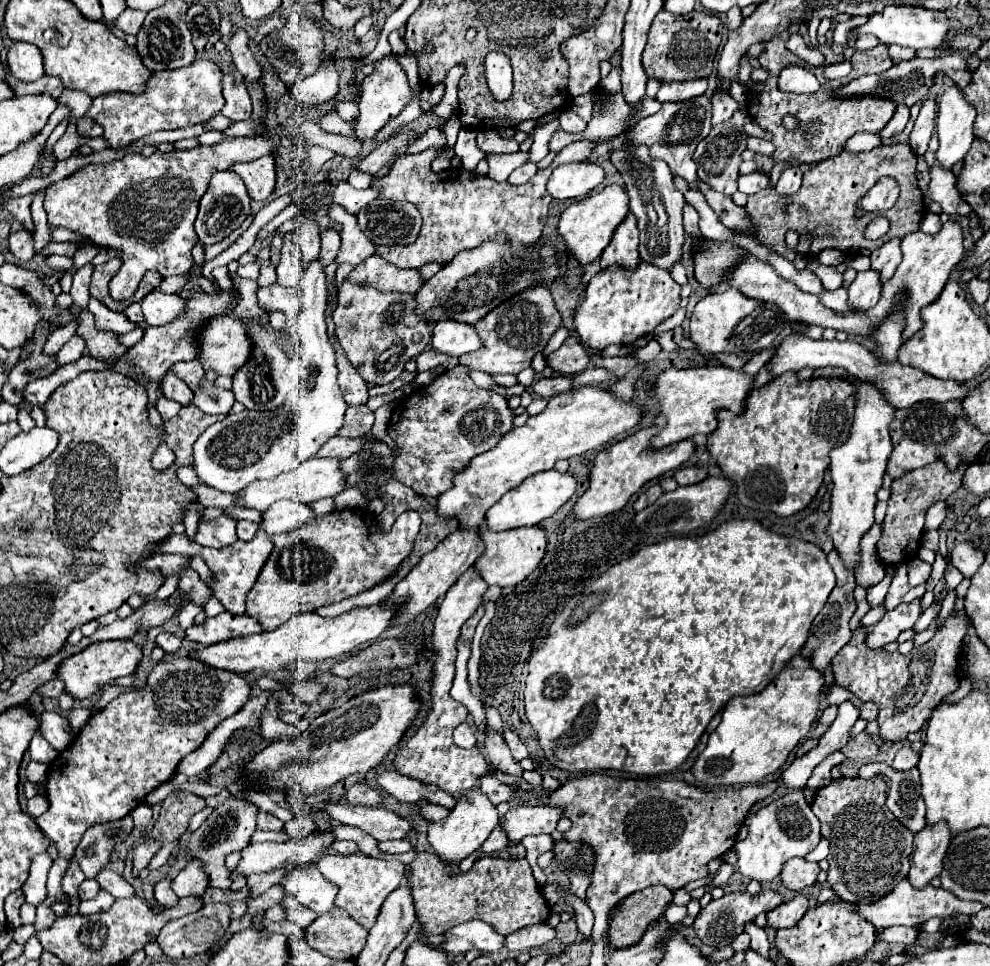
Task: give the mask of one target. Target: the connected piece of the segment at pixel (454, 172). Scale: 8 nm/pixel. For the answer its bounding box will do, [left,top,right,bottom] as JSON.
[370,147,554,268]

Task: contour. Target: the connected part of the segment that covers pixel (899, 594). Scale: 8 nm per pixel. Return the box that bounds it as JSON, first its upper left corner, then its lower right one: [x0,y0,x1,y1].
[882,562,926,610]

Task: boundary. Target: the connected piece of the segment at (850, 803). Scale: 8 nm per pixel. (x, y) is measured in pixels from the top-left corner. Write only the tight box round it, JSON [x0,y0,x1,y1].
[810,776,914,904]

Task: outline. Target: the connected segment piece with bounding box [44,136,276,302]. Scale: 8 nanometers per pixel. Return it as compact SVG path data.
M246 136L184 152L162 154L156 150L148 158L134 154L116 162L88 164L46 188L44 210L50 226L62 226L80 236L122 236L124 264L110 280L108 290L116 302L124 302L136 292L148 270L158 268L162 276L186 276L190 272L194 264L190 250L198 242L194 232L198 202L214 172L274 152L276 142L270 136Z

